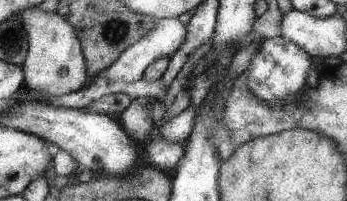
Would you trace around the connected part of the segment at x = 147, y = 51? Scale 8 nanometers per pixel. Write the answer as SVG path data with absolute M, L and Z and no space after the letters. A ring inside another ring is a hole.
M177 17L160 19L147 35L121 52L115 62L96 72L94 76L88 76L89 82L99 77L111 82L139 80L145 67L153 60L175 54L185 35L186 25L182 24Z

